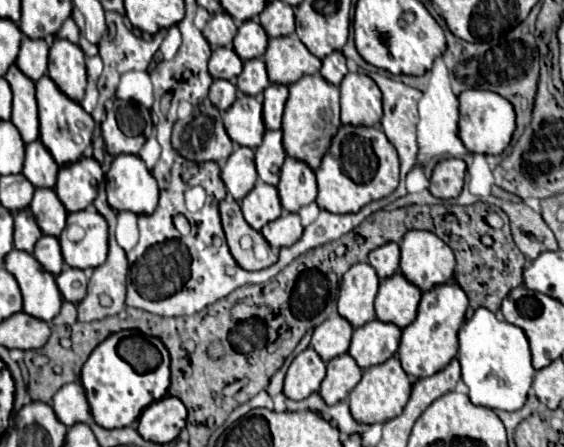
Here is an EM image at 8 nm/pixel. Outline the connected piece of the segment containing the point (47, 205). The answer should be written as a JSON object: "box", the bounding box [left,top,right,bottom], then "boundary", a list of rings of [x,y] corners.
{"box":[30,190,66,238],"boundary":[[[36,190],[30,210],[38,222],[38,228],[46,236],[58,238],[66,226],[66,208],[62,202],[58,202],[58,196],[54,190]]]}

